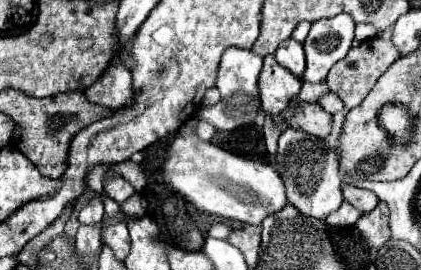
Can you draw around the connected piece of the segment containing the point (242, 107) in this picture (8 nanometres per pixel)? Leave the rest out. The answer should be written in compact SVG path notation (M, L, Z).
M227 48L221 58L217 84L215 84L221 92L221 100L211 108L201 107L197 112L199 119L213 124L217 130L235 130L251 124L253 118L257 116L257 110L261 108L259 92L257 92L257 76L261 72L261 66L263 66L263 58L259 54L253 54L251 50L245 48Z

